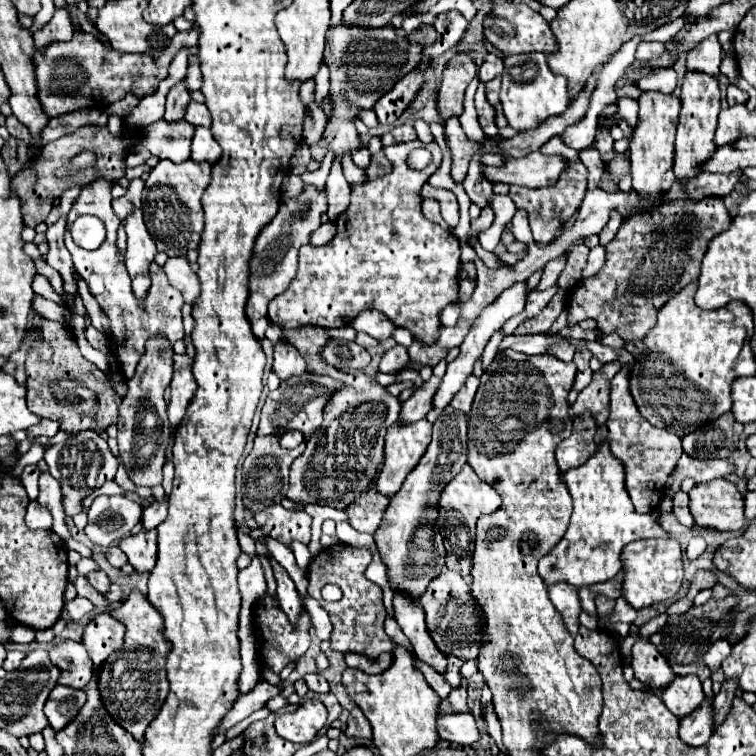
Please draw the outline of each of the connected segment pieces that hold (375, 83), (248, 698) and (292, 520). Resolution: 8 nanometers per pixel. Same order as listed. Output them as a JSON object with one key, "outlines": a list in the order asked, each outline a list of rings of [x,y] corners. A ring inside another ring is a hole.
{"outlines":[[[[341,23],[341,37],[327,37],[325,65],[331,73],[329,95],[333,99],[333,115],[327,121],[323,141],[313,149],[313,159],[317,163],[323,161],[327,151],[333,151],[333,159],[343,161],[343,157],[349,157],[363,147],[355,129],[355,119],[363,109],[373,109],[381,95],[391,91],[403,75],[413,71],[421,61],[421,53],[423,47],[419,43],[409,43],[409,39],[399,37],[391,25],[373,29]]],[[[265,681],[259,683],[253,691],[241,695],[241,697],[235,701],[233,709],[225,715],[225,719],[223,719],[223,723],[221,723],[221,727],[219,727],[217,733],[229,731],[233,725],[237,725],[237,723],[243,721],[245,717],[249,717],[253,711],[263,709],[263,707],[267,705],[267,701],[273,699],[273,697],[277,697],[279,693],[281,693],[281,687],[269,685],[269,683],[265,683]]],[[[271,505],[257,513],[255,521],[269,537],[285,545],[295,539],[301,543],[311,541],[311,517],[305,511],[289,511],[281,505]]]]}

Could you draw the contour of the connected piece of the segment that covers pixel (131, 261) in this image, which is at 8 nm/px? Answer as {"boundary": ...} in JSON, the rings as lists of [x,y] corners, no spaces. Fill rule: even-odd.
{"boundary":[[[135,209],[127,219],[125,219],[125,231],[127,231],[127,251],[125,251],[125,267],[131,275],[131,287],[133,295],[137,299],[145,299],[151,287],[151,277],[149,277],[149,265],[153,263],[157,255],[157,247],[143,223],[141,209]]]}

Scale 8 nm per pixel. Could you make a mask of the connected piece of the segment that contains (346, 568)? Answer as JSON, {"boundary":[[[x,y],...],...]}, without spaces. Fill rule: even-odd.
{"boundary":[[[333,545],[321,549],[309,565],[307,579],[309,587],[307,593],[321,603],[321,607],[329,613],[333,623],[331,633],[331,649],[339,653],[361,653],[375,659],[385,651],[393,651],[393,641],[387,637],[383,623],[385,623],[385,607],[383,607],[383,591],[379,585],[371,583],[365,577],[365,569],[371,563],[371,551],[367,547],[353,547],[353,545]],[[327,583],[335,583],[343,591],[343,599],[339,603],[327,603],[321,599],[321,587]]]}

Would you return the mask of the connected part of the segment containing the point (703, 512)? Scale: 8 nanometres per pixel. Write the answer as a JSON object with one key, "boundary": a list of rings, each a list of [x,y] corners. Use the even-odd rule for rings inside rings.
{"boundary":[[[727,479],[697,483],[689,491],[689,509],[697,525],[715,531],[739,531],[743,527],[743,495]]]}

